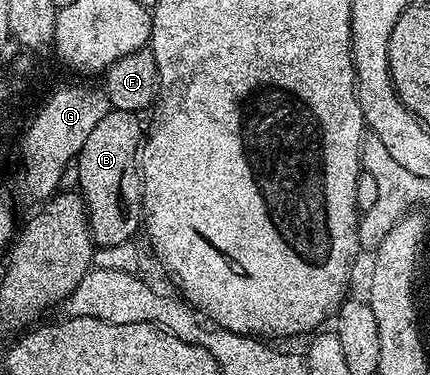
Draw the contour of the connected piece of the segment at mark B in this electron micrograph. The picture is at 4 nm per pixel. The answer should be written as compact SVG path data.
M110 110L105 117L91 130L91 135L87 137L87 142L83 142L83 150L77 155L75 161L75 172L77 168L77 184L79 195L85 201L85 212L89 215L89 232L93 235L94 245L118 244L127 242L136 234L135 214L131 210L123 208L121 194L123 192L123 182L126 183L131 176L131 169L134 160L138 158L143 143L143 124L140 124L138 113L119 112Z

